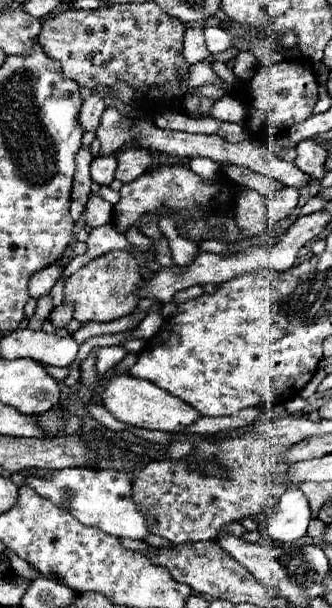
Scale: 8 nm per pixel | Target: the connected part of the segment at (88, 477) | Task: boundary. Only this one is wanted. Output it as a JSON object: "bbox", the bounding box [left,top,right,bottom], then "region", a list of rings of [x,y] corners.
{"bbox":[24,468,150,540],"region":[[[62,468],[50,476],[24,474],[24,484],[34,488],[40,496],[48,498],[56,506],[62,504],[84,526],[96,526],[106,534],[142,540],[150,534],[144,512],[136,510],[132,502],[132,482],[118,470],[88,470],[88,468]]]}

